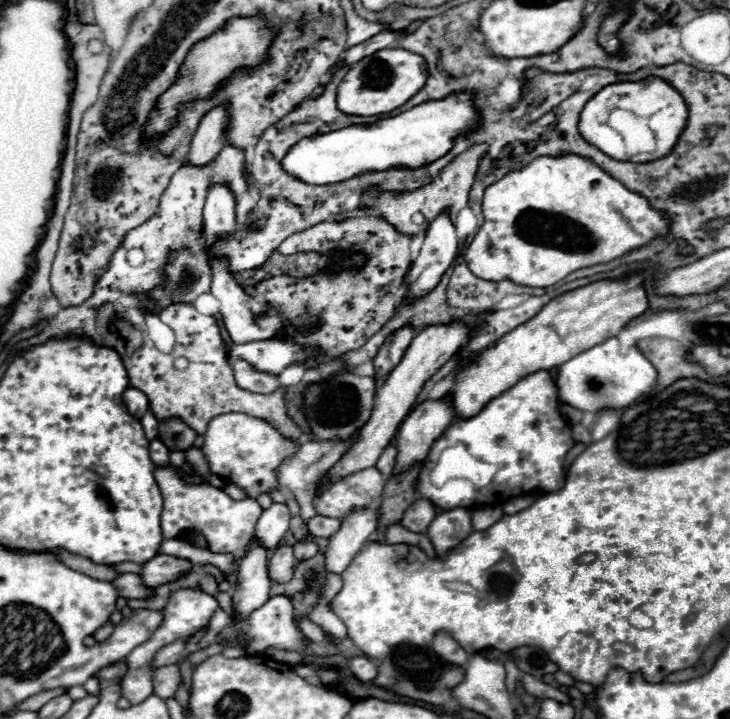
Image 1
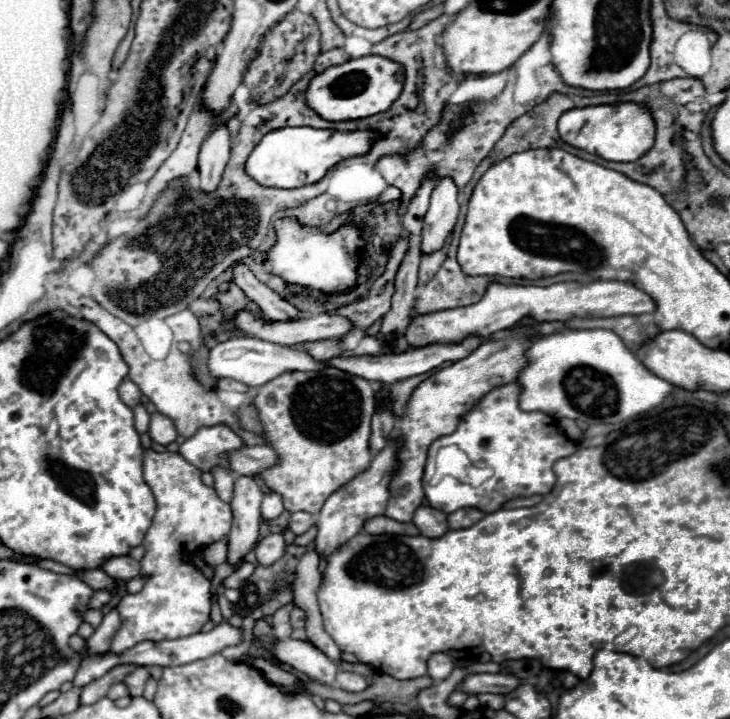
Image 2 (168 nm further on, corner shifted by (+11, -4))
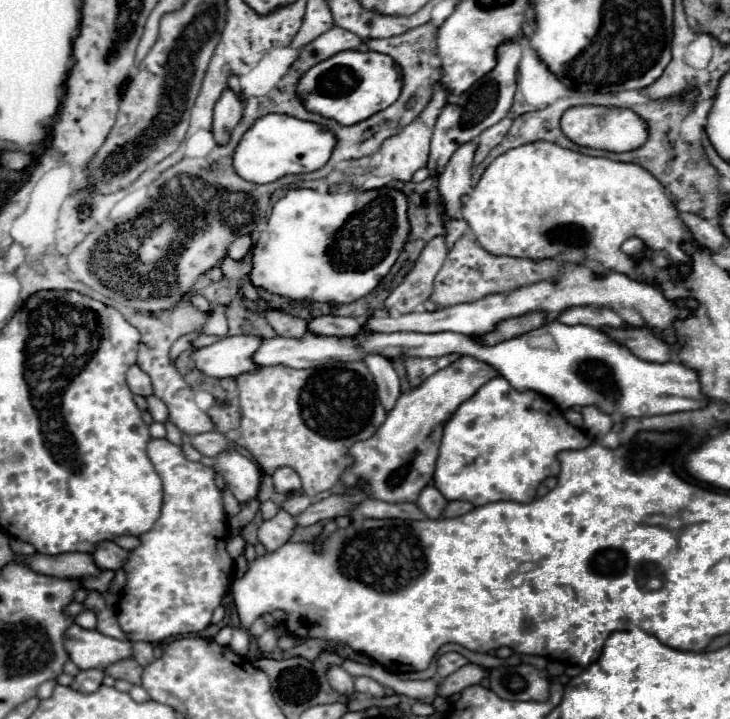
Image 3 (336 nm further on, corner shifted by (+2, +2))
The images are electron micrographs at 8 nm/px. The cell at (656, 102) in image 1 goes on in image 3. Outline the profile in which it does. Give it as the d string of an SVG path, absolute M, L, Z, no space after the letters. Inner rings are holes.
M576 106L564 112L560 120L560 128L568 140L578 146L588 146L596 150L610 152L628 152L636 150L646 142L646 126L642 126L642 118L638 118L632 110L626 108L604 108L604 106Z

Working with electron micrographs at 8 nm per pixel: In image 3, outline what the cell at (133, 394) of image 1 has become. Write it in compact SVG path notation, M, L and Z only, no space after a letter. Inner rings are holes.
M136 364L130 366L130 370L126 374L126 382L128 382L128 388L134 394L142 394L142 396L150 396L152 394L152 384L150 384L148 374L142 372Z

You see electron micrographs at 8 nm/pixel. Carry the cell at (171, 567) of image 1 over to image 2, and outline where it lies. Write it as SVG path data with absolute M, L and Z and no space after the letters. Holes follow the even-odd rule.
M117 556L117 558L109 558L101 566L101 570L105 570L115 580L129 582L141 574L141 564L137 560L133 560L131 556Z

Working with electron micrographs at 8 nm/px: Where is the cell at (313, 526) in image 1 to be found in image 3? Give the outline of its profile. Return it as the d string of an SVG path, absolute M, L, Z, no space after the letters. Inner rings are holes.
M292 492L292 494L288 494L286 500L282 502L282 508L294 516L294 514L300 514L302 510L306 510L306 506L310 506L310 502L312 502L310 496L300 494L300 492Z

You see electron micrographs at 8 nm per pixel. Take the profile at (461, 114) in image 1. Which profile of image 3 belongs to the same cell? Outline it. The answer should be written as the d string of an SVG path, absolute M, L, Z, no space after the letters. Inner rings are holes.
M266 114L260 116L238 142L232 154L232 166L234 172L248 182L268 184L286 174L302 174L322 168L328 162L332 148L334 134L324 126L298 120L288 114Z

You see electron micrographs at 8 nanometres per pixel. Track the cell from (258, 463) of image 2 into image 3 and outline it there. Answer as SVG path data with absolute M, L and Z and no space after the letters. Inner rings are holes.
M204 432L190 438L190 444L204 456L214 456L222 450L230 450L232 442L220 432Z

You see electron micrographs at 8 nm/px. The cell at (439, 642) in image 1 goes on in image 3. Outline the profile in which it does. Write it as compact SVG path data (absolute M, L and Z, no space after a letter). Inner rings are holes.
M448 652L448 654L444 654L444 656L438 658L438 674L440 674L442 678L446 678L448 674L452 674L452 672L458 670L458 668L462 668L464 664L468 664L468 660L466 660L462 654L458 654L458 652Z

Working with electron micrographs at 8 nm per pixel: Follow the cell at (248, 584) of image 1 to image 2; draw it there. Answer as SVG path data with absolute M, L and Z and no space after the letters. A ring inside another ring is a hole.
M239 476L235 480L235 494L231 500L233 526L227 538L227 544L229 544L227 562L231 566L241 564L259 540L259 524L261 524L259 506L263 496L265 494L261 492L259 482L255 478Z

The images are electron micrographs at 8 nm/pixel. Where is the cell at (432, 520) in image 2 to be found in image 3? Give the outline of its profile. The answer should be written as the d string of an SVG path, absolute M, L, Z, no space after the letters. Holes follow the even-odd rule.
M428 484L428 486L420 492L416 504L418 504L418 508L420 508L428 518L440 518L440 514L442 514L442 510L446 508L448 500L440 494L440 490L438 490L436 486Z

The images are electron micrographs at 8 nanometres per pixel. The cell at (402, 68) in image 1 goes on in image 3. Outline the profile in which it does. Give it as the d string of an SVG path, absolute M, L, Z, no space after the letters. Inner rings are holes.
M344 50L304 72L296 84L296 94L308 112L336 120L342 126L352 126L394 104L400 96L400 88L400 68L390 56Z

